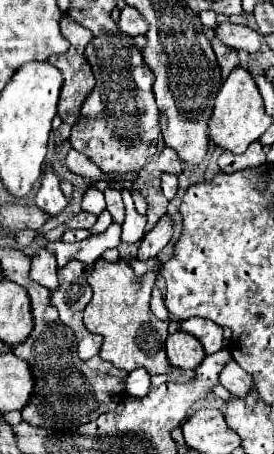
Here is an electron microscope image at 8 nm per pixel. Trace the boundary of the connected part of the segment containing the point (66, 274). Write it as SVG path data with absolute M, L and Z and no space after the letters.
M68 261L64 267L58 269L60 287L52 291L52 305L60 313L60 321L72 327L78 341L82 341L82 359L90 359L98 355L102 347L102 337L90 333L82 323L82 311L92 299L92 289L86 281L86 275L92 273L90 263L82 261Z

